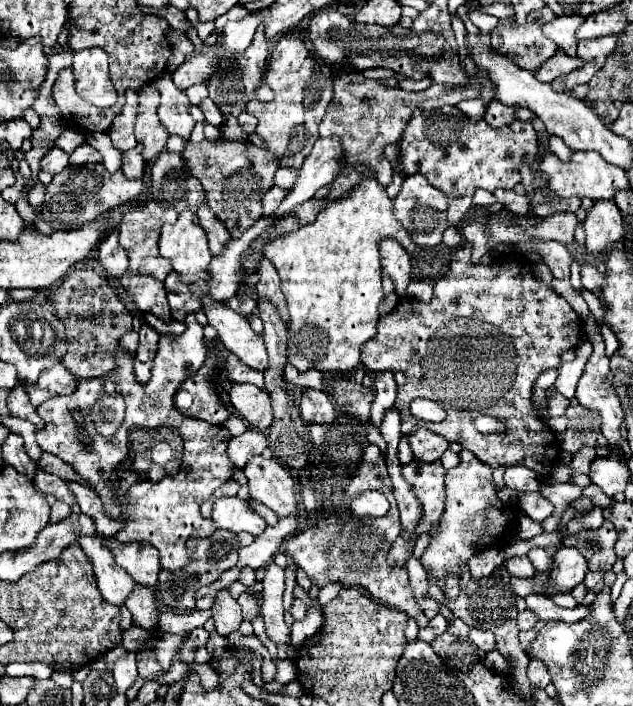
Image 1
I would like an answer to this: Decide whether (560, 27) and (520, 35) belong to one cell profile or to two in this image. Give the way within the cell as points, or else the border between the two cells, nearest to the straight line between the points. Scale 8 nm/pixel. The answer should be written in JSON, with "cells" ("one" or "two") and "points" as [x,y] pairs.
{"cells":"two","points":[[556,17],[544,25],[543,32],[560,49]]}

